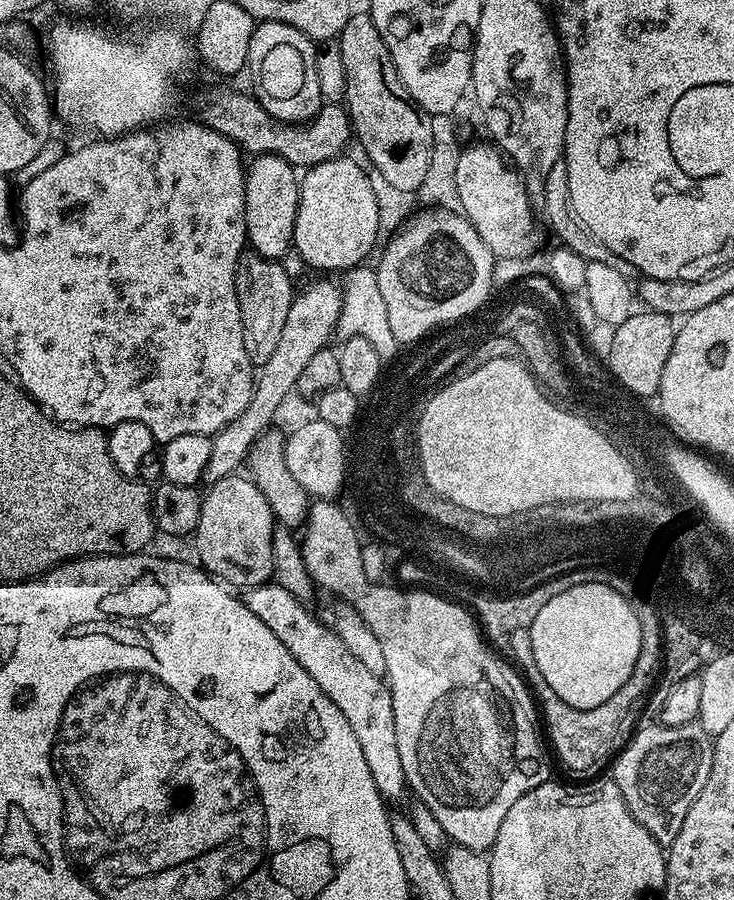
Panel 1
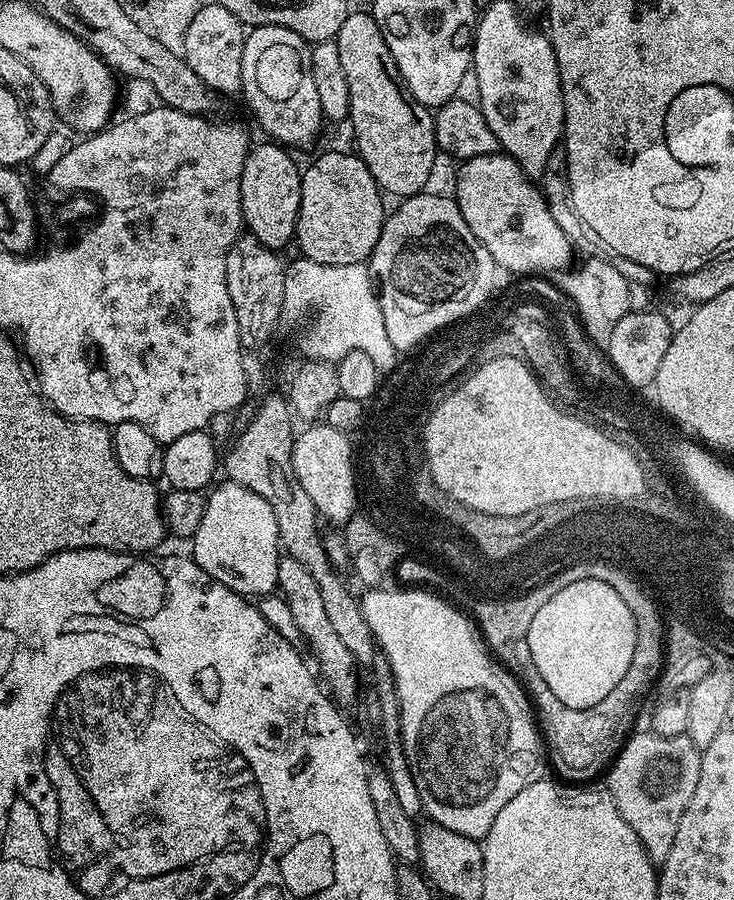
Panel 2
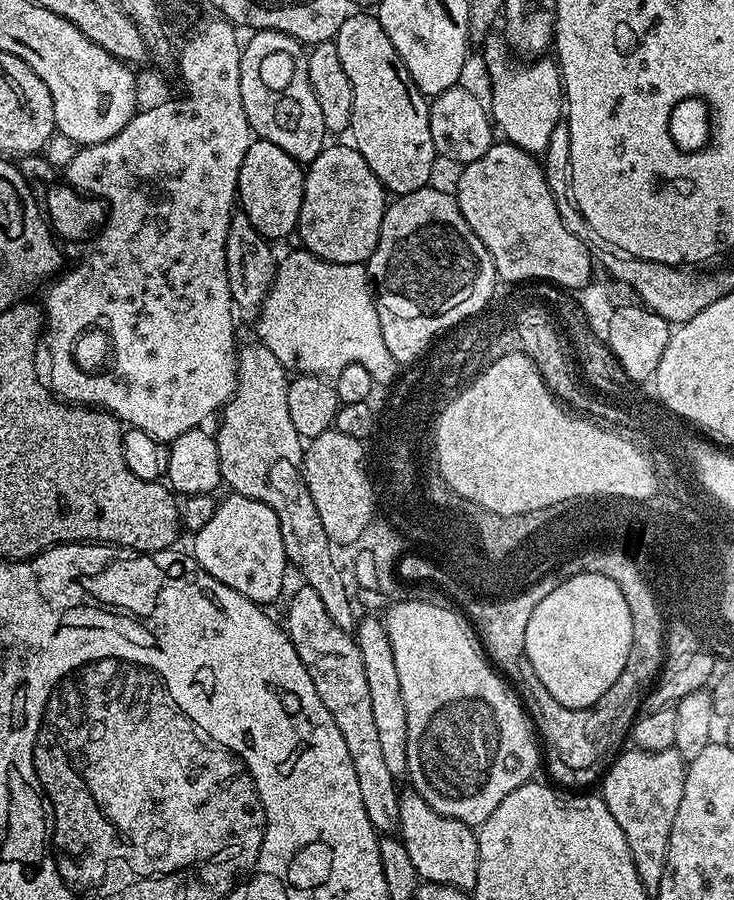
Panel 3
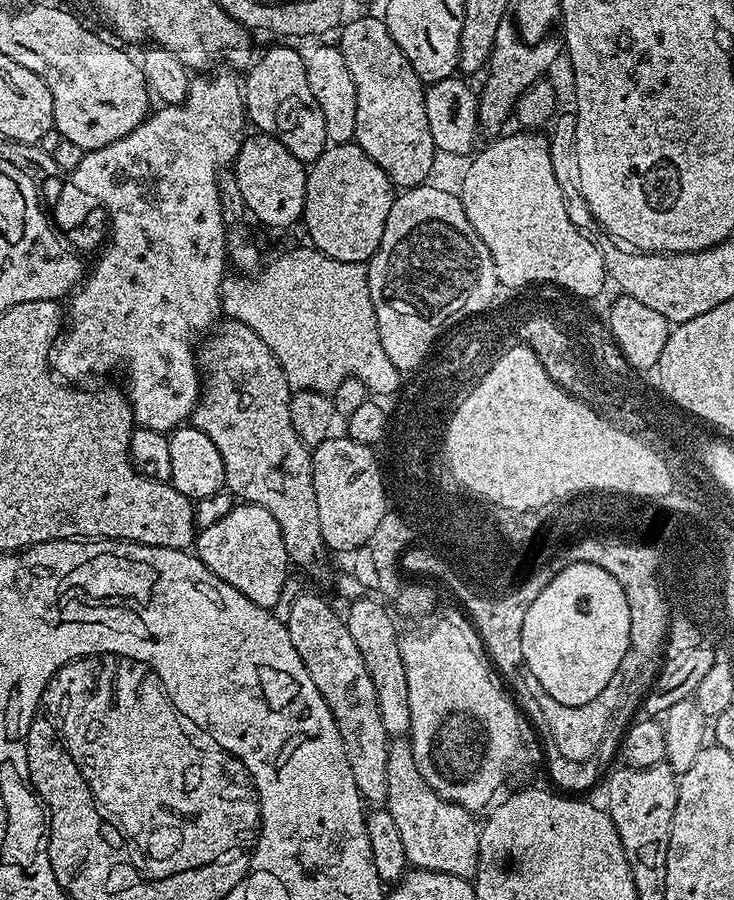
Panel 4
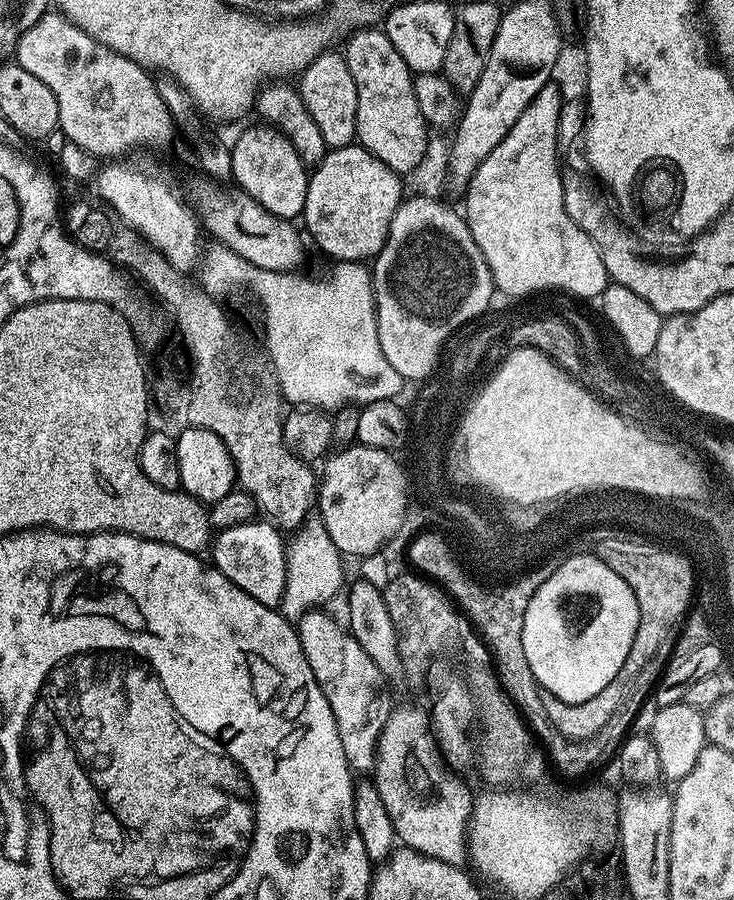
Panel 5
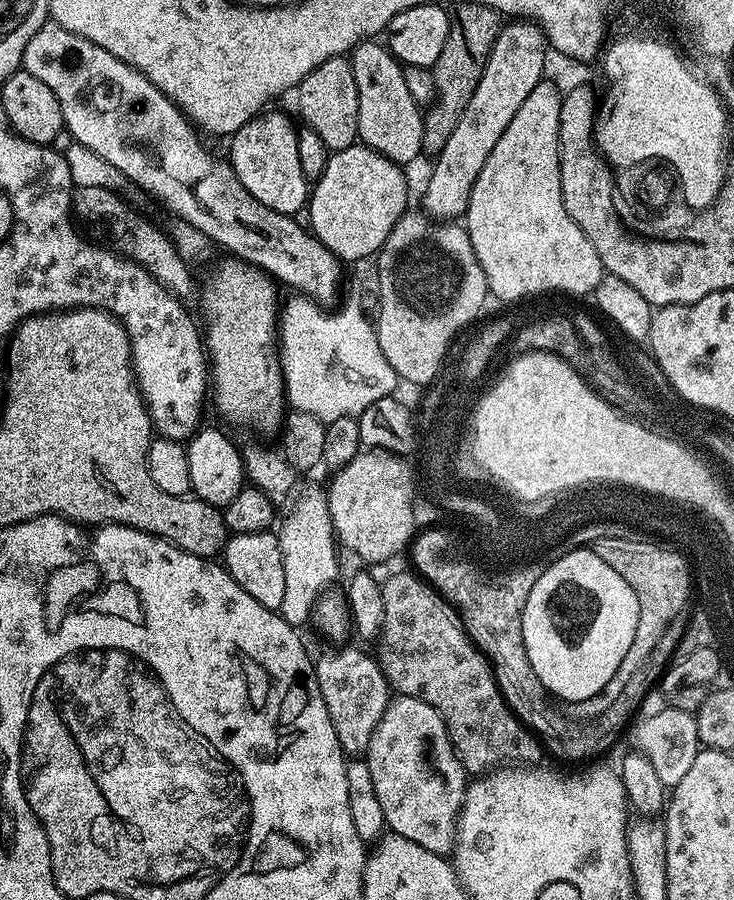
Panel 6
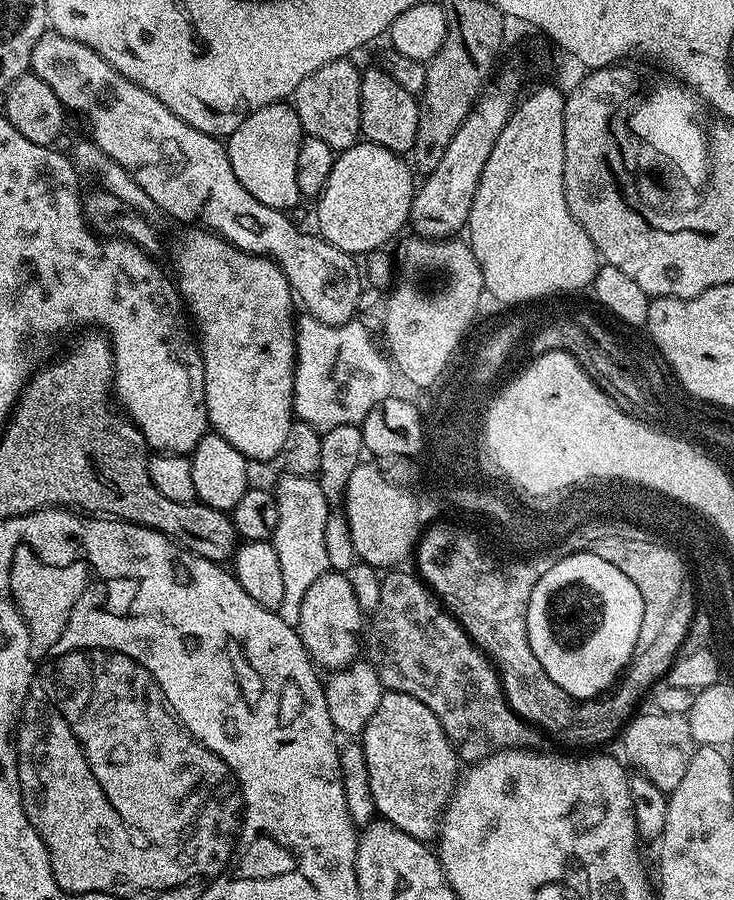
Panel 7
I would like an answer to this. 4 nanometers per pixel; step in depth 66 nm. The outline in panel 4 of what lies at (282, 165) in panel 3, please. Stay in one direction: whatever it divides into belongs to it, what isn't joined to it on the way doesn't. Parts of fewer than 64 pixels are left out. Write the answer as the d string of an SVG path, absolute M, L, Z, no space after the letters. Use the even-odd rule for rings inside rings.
M267 134L249 135L240 145L234 161L234 171L238 187L242 190L247 211L257 216L268 228L288 228L304 215L304 199L306 198L306 182L308 173L306 166L282 142Z

